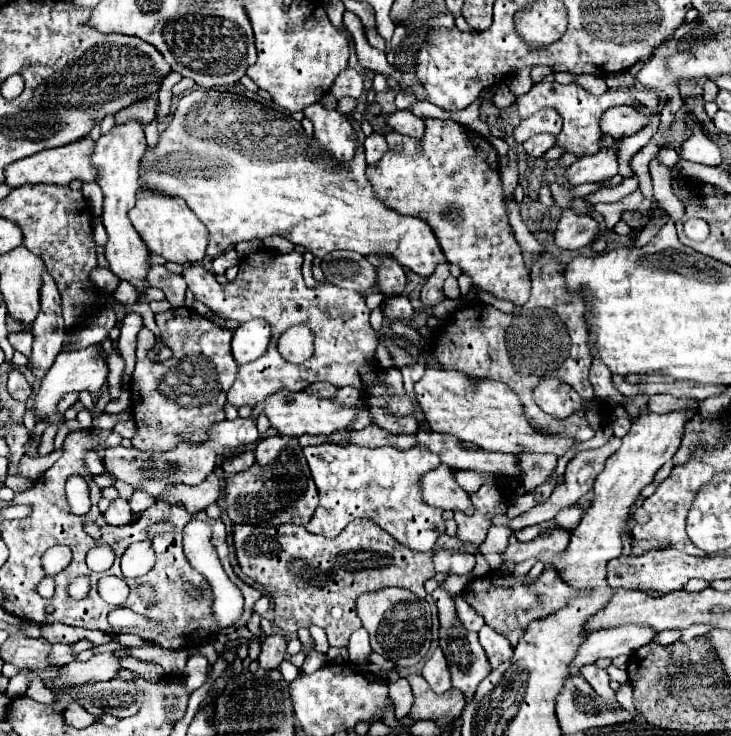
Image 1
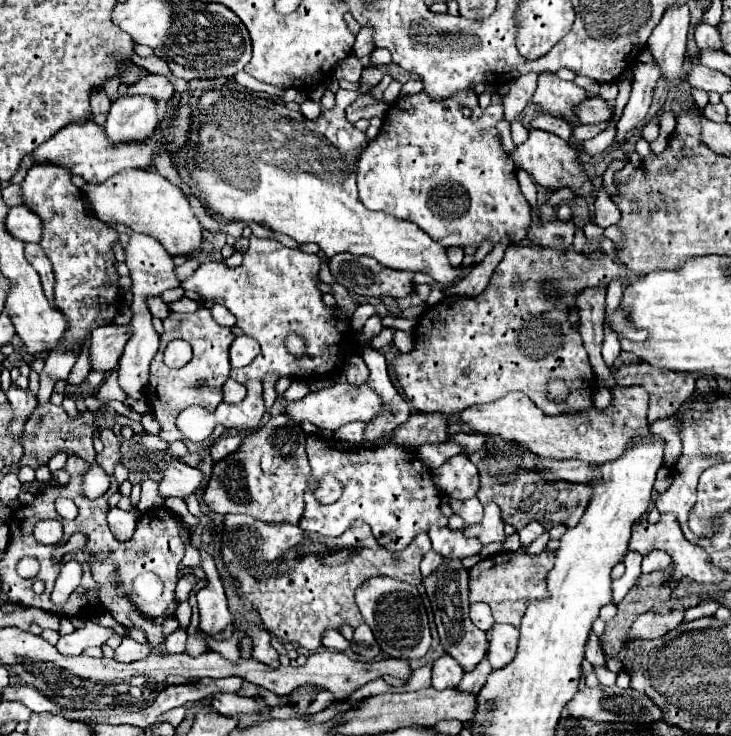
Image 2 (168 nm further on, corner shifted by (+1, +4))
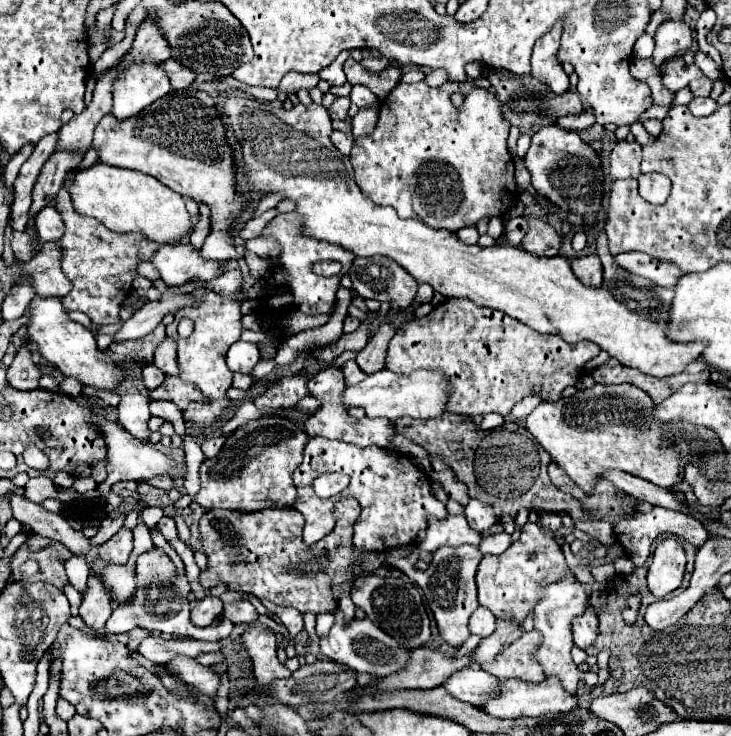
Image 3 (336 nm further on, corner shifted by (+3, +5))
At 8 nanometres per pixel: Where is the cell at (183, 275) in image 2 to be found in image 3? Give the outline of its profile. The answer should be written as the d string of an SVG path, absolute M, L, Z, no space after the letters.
M175 89L151 103L131 119L115 119L105 115L93 137L93 147L99 151L99 161L115 167L125 167L153 175L163 185L211 209L211 231L201 253L207 259L239 259L235 237L227 235L237 217L247 207L247 197L237 193L233 149L227 143L225 123L209 93L197 89Z

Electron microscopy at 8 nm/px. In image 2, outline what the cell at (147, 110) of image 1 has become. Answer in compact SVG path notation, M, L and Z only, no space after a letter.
M153 74L149 78L137 82L135 86L121 86L121 88L125 88L123 94L129 94L129 96L145 94L145 96L151 96L153 100L157 100L157 102L167 102L175 92L171 82L165 76L159 76L159 74Z

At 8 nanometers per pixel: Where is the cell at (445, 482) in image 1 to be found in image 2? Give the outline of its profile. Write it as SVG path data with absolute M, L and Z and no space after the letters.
M443 496L443 498L449 502L453 514L461 516L465 520L465 524L481 522L483 506L481 506L481 502L477 498L469 498L469 500L457 500L457 498L451 498L451 496Z

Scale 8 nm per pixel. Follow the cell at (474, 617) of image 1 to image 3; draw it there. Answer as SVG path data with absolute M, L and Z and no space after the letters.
M479 607L469 619L469 631L479 637L489 637L495 631L495 615L489 609Z

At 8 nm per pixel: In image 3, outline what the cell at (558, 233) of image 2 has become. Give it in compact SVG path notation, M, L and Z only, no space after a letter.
M533 219L533 227L523 237L521 247L525 251L531 251L531 253L555 257L559 253L559 247L561 247L561 237L557 235L557 231L549 223L545 223L541 219Z

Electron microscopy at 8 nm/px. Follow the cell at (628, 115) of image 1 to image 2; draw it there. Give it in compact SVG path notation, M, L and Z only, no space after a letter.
M595 96L577 108L577 118L581 124L603 124L613 118L613 108L601 96Z

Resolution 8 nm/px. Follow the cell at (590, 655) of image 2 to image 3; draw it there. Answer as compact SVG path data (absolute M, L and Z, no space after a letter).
M587 603L587 609L583 615L579 615L579 617L575 617L575 621L571 621L571 631L573 631L573 641L577 647L585 649L585 647L595 643L595 639L597 639L597 615L595 615L591 603Z

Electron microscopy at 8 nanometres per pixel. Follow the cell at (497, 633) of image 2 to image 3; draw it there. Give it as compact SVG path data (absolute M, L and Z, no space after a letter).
M531 631L513 641L505 651L501 651L495 661L487 663L483 669L499 679L519 679L525 683L541 683L547 679L543 667L535 659L535 649L541 643L541 633Z

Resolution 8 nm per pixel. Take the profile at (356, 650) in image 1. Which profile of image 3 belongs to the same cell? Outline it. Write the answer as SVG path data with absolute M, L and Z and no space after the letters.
M337 607L335 613L335 623L331 627L331 631L327 633L327 637L321 637L319 645L321 645L321 653L327 659L333 659L337 663L343 663L347 667L351 667L353 671L359 673L371 673L371 675L391 675L391 673L399 673L403 671L403 667L409 663L409 655L411 651L407 651L405 647L401 649L399 641L395 641L391 635L387 635L383 629L379 629L375 623L369 621L369 617L365 619L345 619L341 609Z

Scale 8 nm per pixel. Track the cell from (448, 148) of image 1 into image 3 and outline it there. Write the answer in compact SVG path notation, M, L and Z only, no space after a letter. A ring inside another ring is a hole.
M425 81L413 85L399 83L381 103L379 121L373 133L355 137L351 151L355 183L377 205L393 207L403 219L417 219L435 229L451 231L477 225L481 217L503 215L517 197L513 157L507 149L509 127L511 125L507 125L499 113L495 95L469 81L445 83L441 87L429 87ZM453 93L465 97L461 107L453 107Z

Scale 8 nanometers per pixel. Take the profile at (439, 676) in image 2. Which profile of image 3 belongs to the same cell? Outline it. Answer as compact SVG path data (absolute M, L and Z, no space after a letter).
M479 667L461 669L459 673L455 673L455 677L449 677L443 687L459 701L471 703L475 707L483 707L489 697L497 697L503 691L501 681Z

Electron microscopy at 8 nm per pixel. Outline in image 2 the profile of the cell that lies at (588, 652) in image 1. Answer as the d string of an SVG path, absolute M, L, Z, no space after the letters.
M675 610L673 614L641 614L627 630L629 640L653 640L665 636L669 630L677 628L683 620L685 610Z

